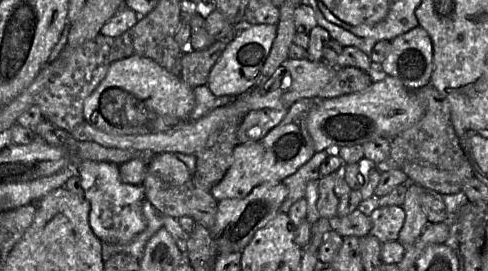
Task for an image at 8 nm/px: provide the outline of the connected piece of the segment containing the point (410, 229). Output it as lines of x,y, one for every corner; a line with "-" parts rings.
413,182
407,184
406,197
402,205
405,211
405,222
398,237
398,241
405,248
414,244
429,224
421,205
422,189
429,188

